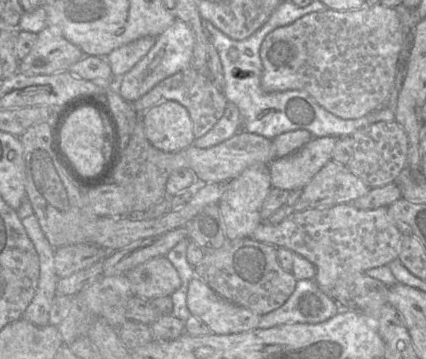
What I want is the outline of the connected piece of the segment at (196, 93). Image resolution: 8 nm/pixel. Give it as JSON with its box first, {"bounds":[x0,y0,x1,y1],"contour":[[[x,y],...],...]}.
{"bounds":[132,68,227,138],"contour":[[[195,68],[182,70],[158,83],[152,90],[132,103],[138,113],[144,113],[149,108],[162,101],[173,100],[183,105],[189,112],[194,138],[204,136],[218,120],[223,116],[227,105],[227,99],[223,92],[217,87],[211,77]]]}

